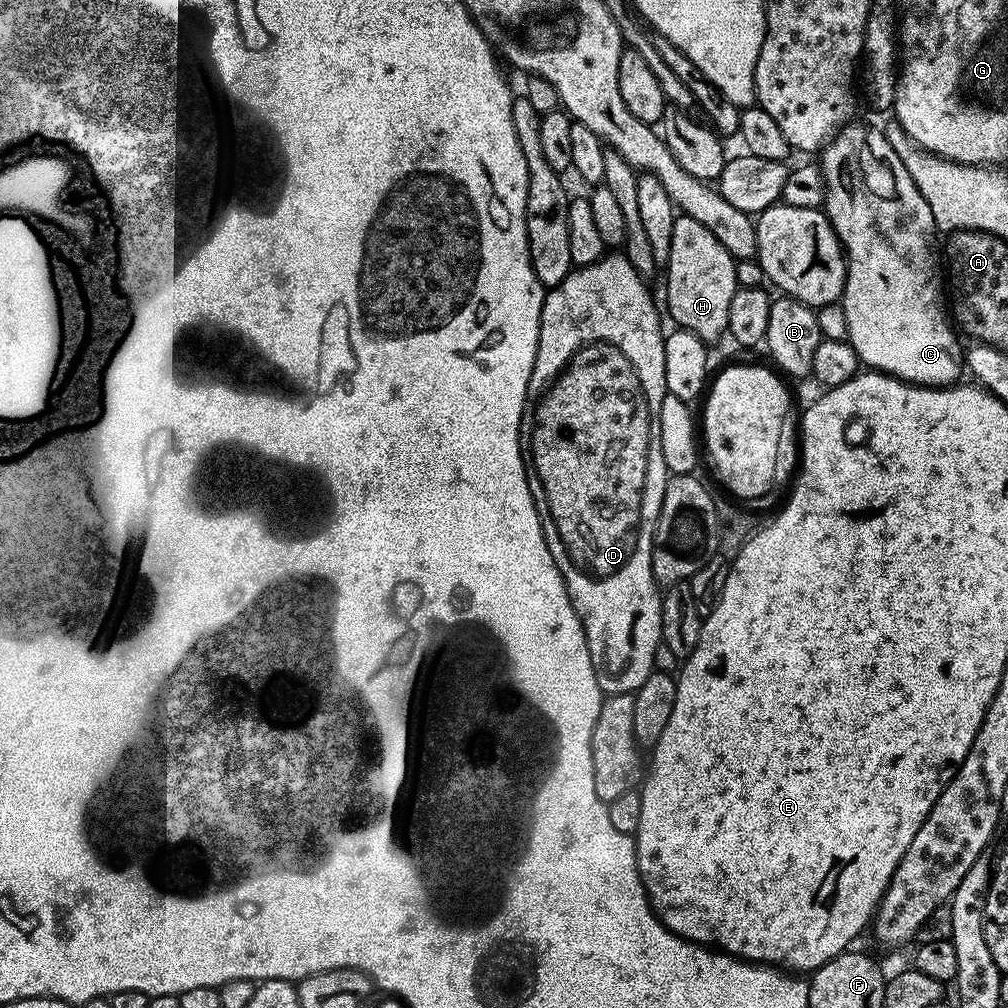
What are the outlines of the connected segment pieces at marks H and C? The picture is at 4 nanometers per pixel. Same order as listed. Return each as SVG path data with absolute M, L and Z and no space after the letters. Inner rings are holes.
M683 214L677 215L674 235L670 237L670 258L666 265L668 285L664 288L668 295L668 312L677 329L693 332L709 346L715 345L715 340L725 339L730 318L730 298L734 298L738 287L735 278L736 263L726 246L722 246L722 242L718 242L718 238L714 238L714 234L702 226L702 222Z
M859 122L844 125L839 134L824 145L819 153L818 163L820 173L824 176L825 187L822 208L828 221L832 223L832 228L836 232L836 237L840 239L840 246L846 255L842 303L846 310L847 341L855 350L856 357L859 358L865 369L884 372L888 376L905 380L908 384L919 384L922 388L947 388L955 385L961 379L960 368L962 372L965 367L964 353L962 344L956 341L957 333L954 331L954 324L950 319L949 309L946 307L946 280L942 275L941 261L938 259L938 240L936 244L938 229L934 222L934 214L930 214L930 206L926 206L926 198L922 198L918 186L914 186L914 178L910 178L910 170L906 170L902 158L898 158L894 146L890 146L890 142L884 137L884 133L879 127L871 128L870 125L859 124Z

